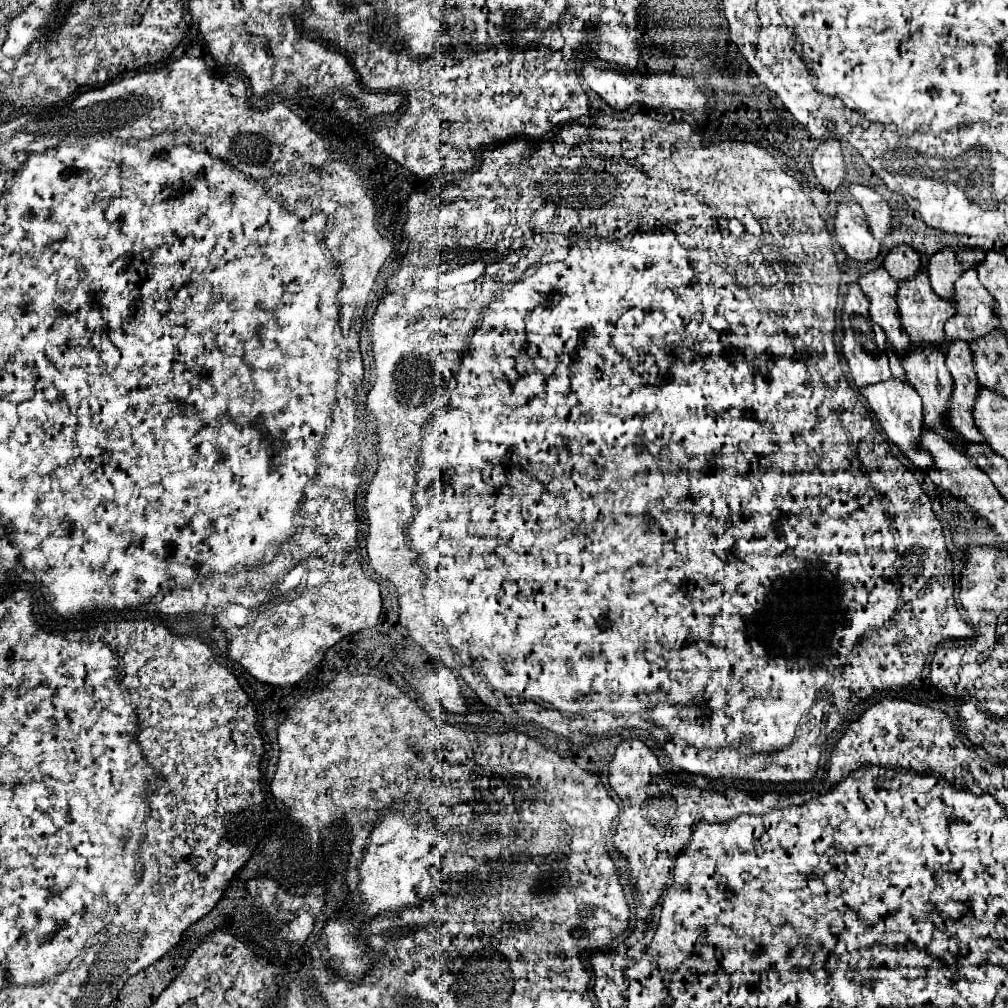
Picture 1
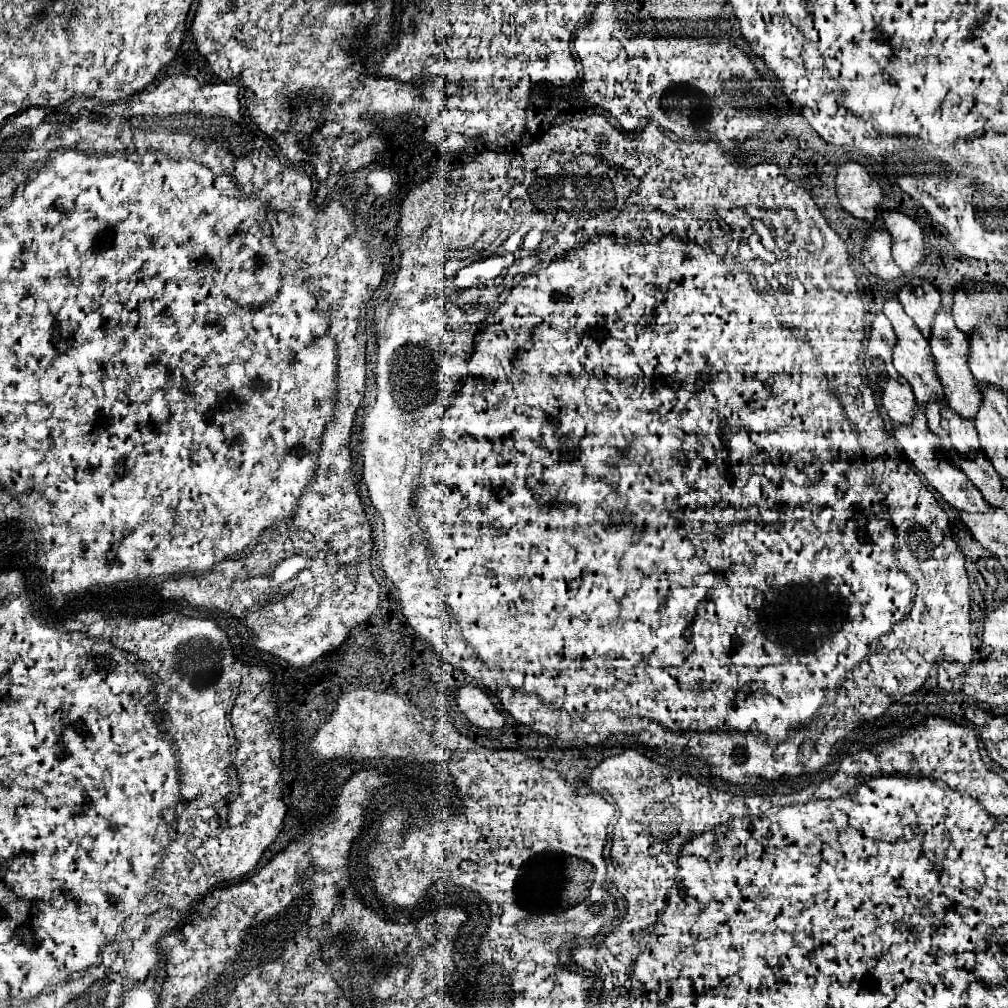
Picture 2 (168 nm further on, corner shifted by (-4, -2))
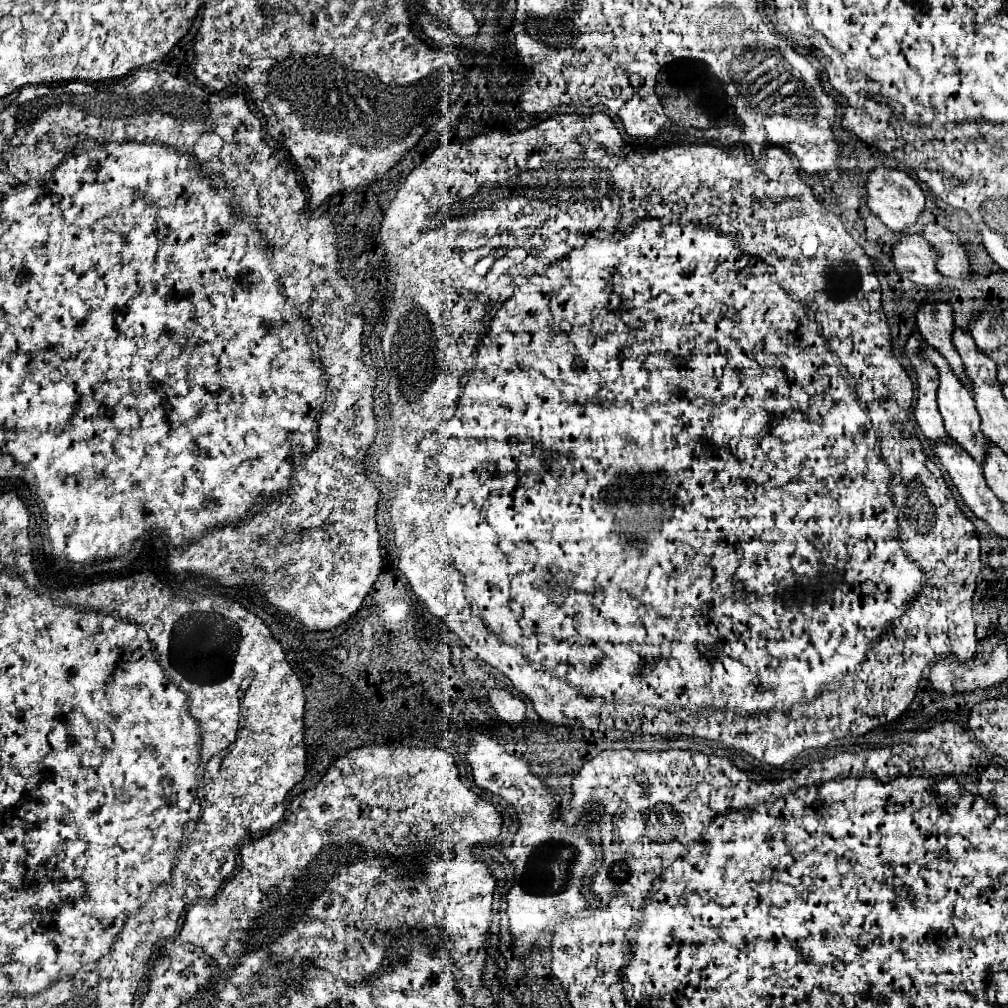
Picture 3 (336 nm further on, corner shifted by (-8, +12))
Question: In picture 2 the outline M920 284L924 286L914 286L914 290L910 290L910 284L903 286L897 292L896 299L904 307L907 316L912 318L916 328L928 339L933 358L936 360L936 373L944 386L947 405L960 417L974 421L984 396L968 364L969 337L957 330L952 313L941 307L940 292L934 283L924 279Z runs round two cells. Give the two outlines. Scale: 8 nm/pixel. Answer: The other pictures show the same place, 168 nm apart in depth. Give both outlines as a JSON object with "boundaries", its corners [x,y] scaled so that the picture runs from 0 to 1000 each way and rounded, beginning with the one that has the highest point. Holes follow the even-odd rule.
{"boundaries":[[[[917,277],[913,282],[917,284],[907,284],[907,288],[903,288],[903,282],[896,284],[890,290],[889,297],[893,299],[897,310],[905,315],[917,335],[923,336],[927,315],[934,306],[934,295],[927,281]]],[[[933,306],[927,315],[924,335],[921,336],[926,355],[929,357],[929,370],[931,371],[939,396],[939,402],[949,409],[952,414],[966,418],[970,406],[976,398],[975,389],[964,371],[960,361],[961,334],[949,327],[945,319],[944,311]]]]}

